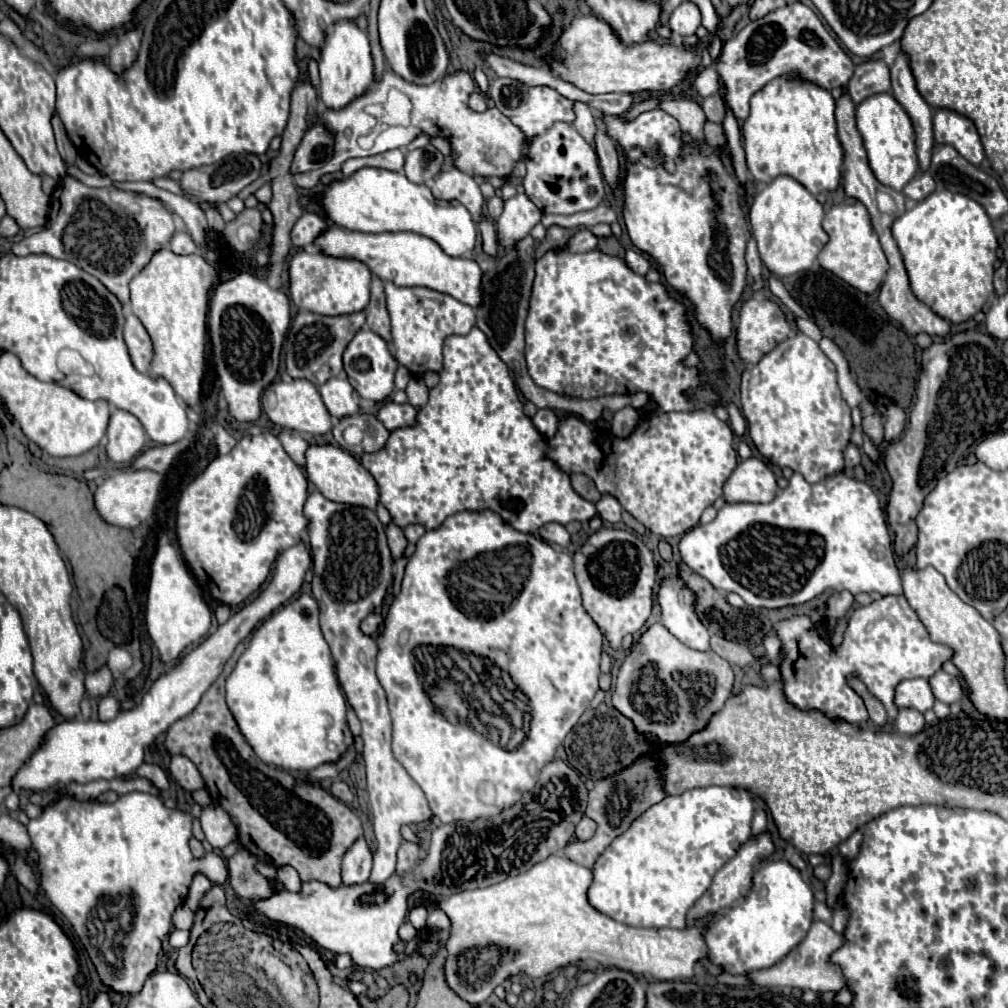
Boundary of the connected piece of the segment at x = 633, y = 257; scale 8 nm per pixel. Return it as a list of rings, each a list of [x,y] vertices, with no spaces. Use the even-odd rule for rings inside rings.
[[[627,250],[625,260],[627,260],[629,268],[633,268],[633,270],[635,270],[637,274],[641,274],[641,276],[645,276],[645,274],[647,274],[647,270],[651,268],[649,260],[647,260],[641,252],[637,252],[637,250]]]

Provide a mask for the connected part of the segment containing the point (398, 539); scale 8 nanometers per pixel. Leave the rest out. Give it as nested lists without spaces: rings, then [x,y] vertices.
[[[389,524],[389,528],[387,528],[387,544],[389,544],[393,560],[399,560],[407,548],[407,540],[403,536],[403,530],[397,528],[395,524]]]

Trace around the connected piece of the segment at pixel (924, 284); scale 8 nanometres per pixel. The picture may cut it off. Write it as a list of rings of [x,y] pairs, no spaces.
[[[935,190],[925,200],[895,218],[893,238],[899,244],[911,290],[933,312],[949,322],[965,322],[975,316],[993,294],[993,270],[997,260],[997,236],[981,204],[965,194]]]

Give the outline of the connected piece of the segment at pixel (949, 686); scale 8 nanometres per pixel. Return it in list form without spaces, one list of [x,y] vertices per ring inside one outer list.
[[[943,670],[937,672],[935,676],[931,676],[929,684],[933,688],[935,698],[945,704],[955,704],[955,702],[961,702],[961,698],[963,698],[963,686],[961,686],[959,678],[949,676]]]

